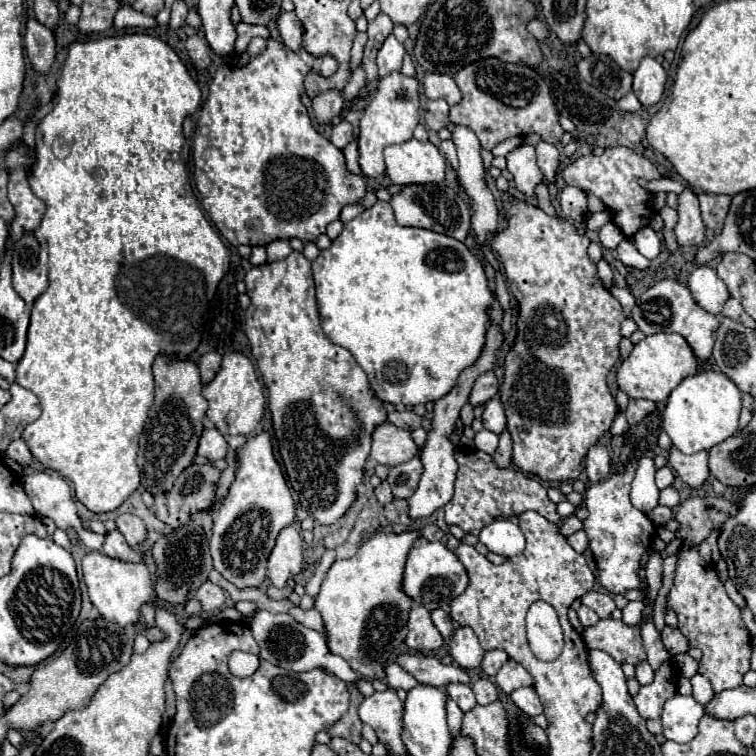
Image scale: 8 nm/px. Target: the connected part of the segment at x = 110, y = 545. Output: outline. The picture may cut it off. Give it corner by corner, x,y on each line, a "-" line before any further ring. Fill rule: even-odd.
115,529
115,531
107,531
105,533
105,541
103,541
103,553
121,561
141,561
141,553
133,551
127,543
125,537

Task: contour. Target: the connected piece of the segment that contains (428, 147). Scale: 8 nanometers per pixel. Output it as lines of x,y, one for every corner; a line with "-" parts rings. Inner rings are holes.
409,139
385,149
385,165
395,185
425,185
445,179
445,157
433,143

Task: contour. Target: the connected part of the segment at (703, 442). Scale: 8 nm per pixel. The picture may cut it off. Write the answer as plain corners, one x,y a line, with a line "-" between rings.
701,371
685,377
667,397
663,413
663,431
671,437
673,445
685,455
709,451
713,445
731,437
739,427
741,391
721,371

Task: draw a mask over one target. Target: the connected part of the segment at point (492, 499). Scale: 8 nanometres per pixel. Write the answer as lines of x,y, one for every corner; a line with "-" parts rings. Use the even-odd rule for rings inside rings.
459,449
455,453
455,457
459,463
459,469
455,480
453,498
444,506
447,525
457,525
465,533
477,535
493,519
513,517
513,515
519,515
527,509
537,511
539,515
543,515
551,523
561,521
561,517
557,513
557,505
547,497
547,489
539,481
527,477
521,471
515,471
513,467
507,467
507,469
495,467
491,455
477,451
477,449
467,451
467,453

